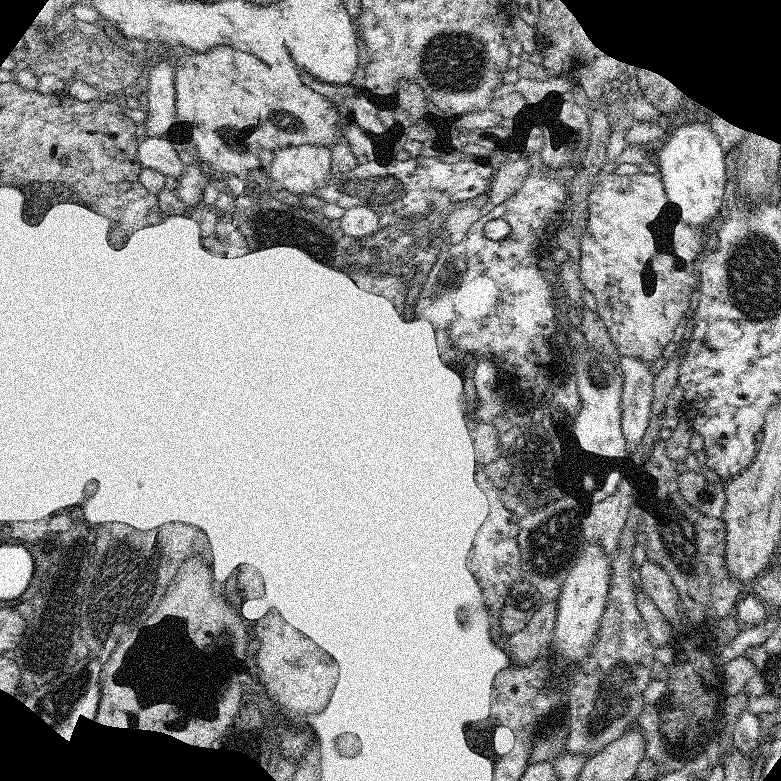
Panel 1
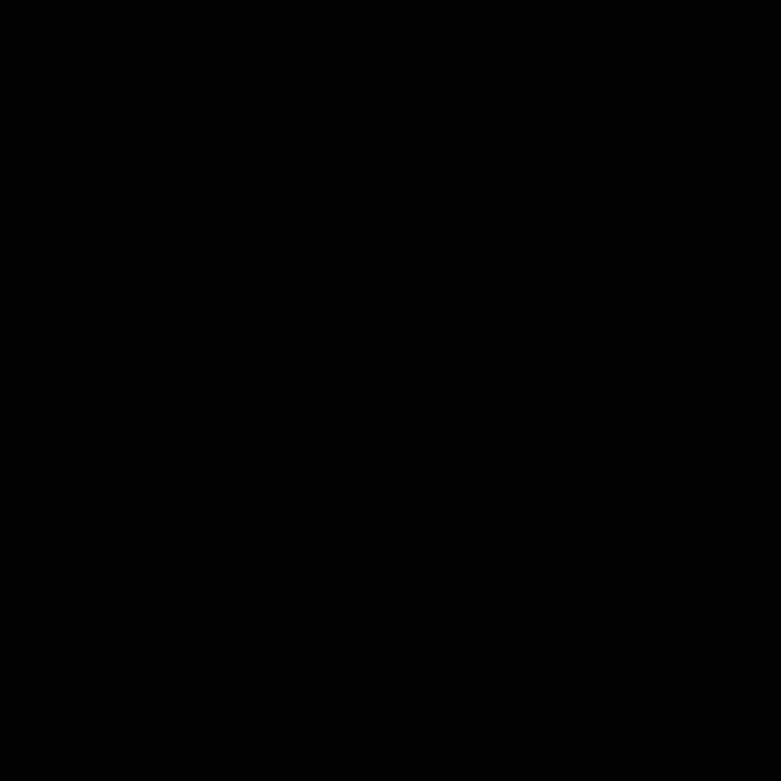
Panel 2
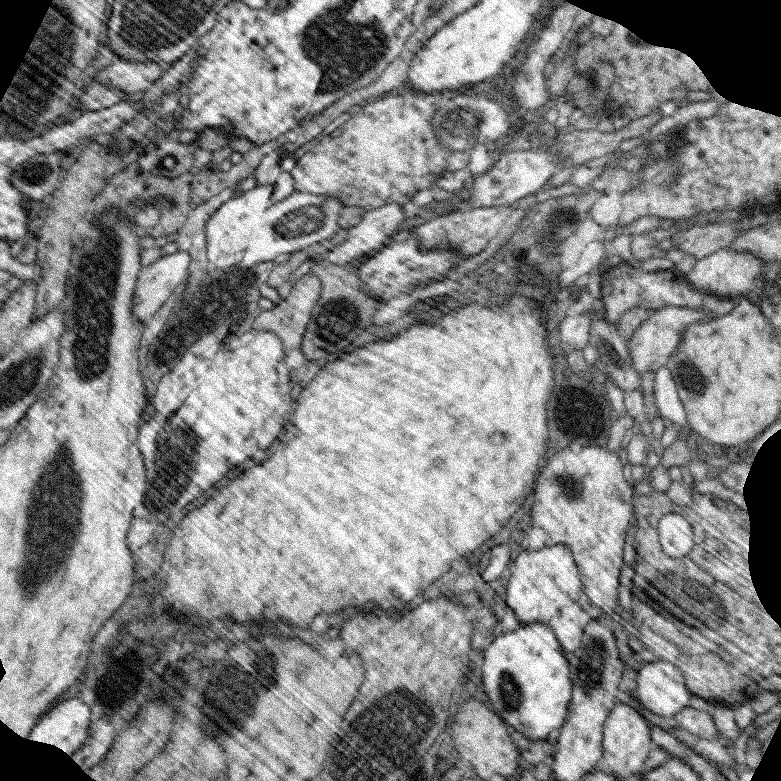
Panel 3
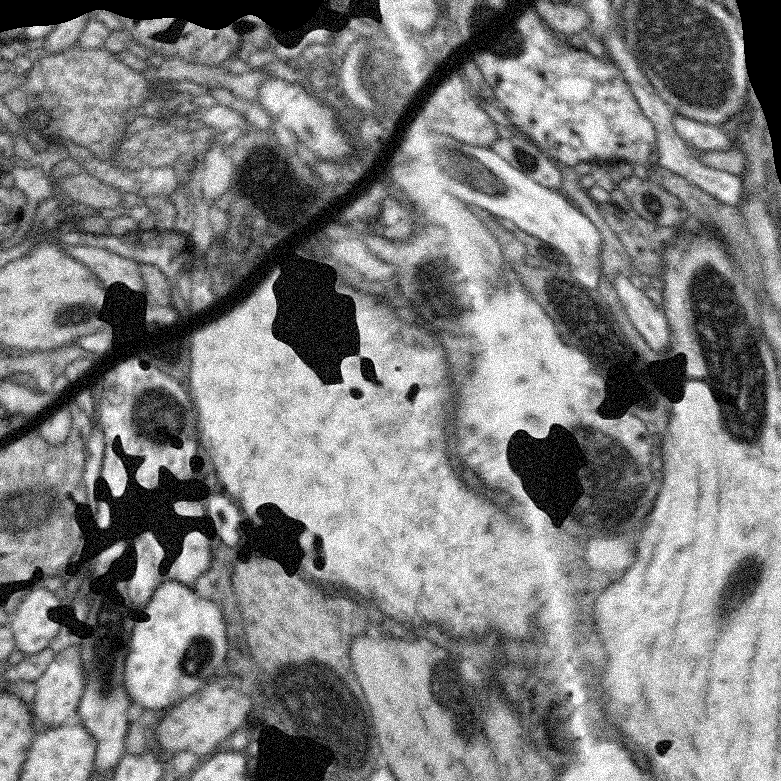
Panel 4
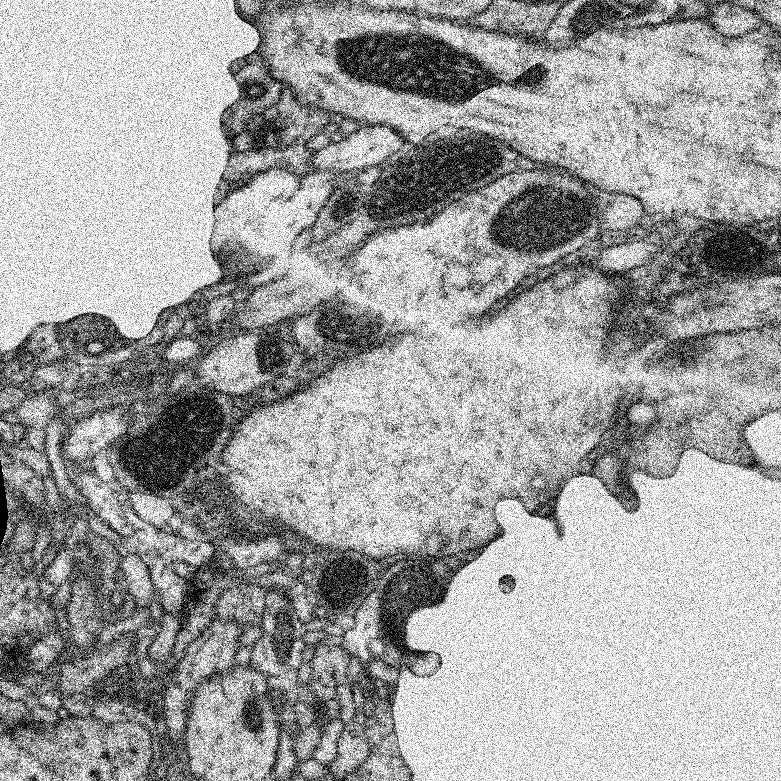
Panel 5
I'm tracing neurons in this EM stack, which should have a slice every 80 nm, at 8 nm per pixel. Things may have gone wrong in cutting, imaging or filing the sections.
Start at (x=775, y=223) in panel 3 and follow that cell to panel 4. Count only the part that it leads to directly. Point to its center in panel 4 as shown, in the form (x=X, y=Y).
(x=30, y=181)

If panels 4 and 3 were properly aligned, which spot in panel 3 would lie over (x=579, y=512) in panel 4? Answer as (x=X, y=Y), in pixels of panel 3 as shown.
(x=177, y=488)

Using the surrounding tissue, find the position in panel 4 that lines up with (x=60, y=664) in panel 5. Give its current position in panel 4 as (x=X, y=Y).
(x=52, y=146)

